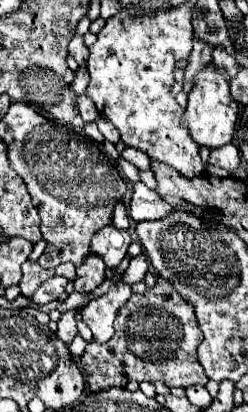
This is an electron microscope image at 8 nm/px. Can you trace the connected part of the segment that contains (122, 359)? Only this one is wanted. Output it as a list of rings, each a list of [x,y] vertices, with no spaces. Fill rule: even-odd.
[[[157,279],[153,287],[147,287],[141,295],[131,295],[131,299],[121,307],[115,319],[115,335],[107,343],[87,343],[81,357],[83,371],[87,375],[87,385],[91,391],[101,391],[109,387],[125,387],[129,379],[135,381],[165,381],[167,387],[189,387],[205,385],[207,375],[197,359],[197,347],[203,333],[197,325],[193,305],[181,299],[179,291],[165,279]]]

